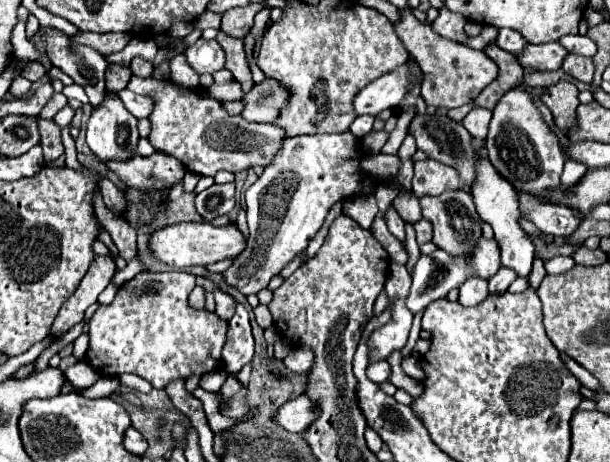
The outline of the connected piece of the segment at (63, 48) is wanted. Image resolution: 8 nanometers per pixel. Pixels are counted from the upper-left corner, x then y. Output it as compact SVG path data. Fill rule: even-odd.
M46 28L46 44L48 44L48 60L58 66L62 72L72 76L72 80L84 86L90 104L96 106L102 100L102 78L110 66L110 62L92 48L86 46L70 46L66 36L54 28Z

